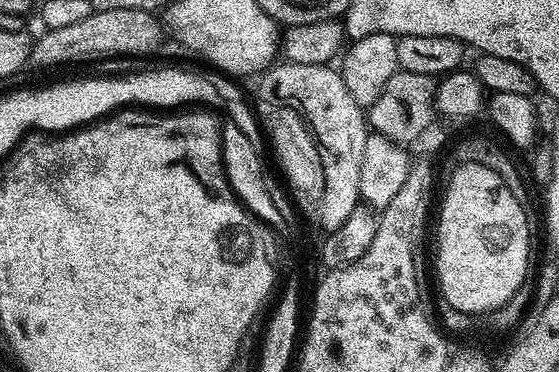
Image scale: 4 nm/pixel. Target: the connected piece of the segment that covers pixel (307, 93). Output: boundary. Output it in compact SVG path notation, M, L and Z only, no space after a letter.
M284 60L263 71L258 88L263 90L264 95L267 95L269 99L282 100L283 103L300 106L305 113L308 113L309 121L313 122L313 126L316 126L316 131L320 134L324 163L330 183L330 194L324 201L323 221L327 223L328 232L342 228L342 224L350 220L350 212L354 212L354 208L362 202L358 179L362 176L362 152L366 152L366 140L370 137L370 127L366 121L365 111L354 100L354 96L350 96L350 92L346 89L346 80L342 80L339 69L331 65L294 64Z

